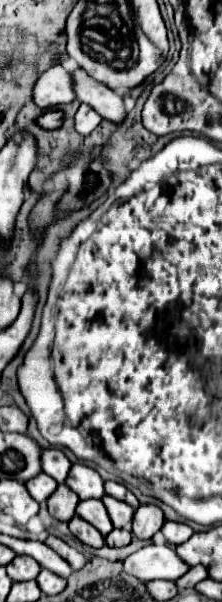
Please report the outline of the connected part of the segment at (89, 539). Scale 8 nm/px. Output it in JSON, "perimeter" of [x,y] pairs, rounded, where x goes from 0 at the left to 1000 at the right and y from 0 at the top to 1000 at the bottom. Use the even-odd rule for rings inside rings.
{"perimeter":[[[356,857],[320,860],[311,880],[320,880],[320,887],[347,890],[374,904],[401,904],[401,907],[419,907],[419,910],[473,907],[473,894],[446,887],[446,880],[428,880],[401,867],[383,867],[383,864],[356,860]]]}

